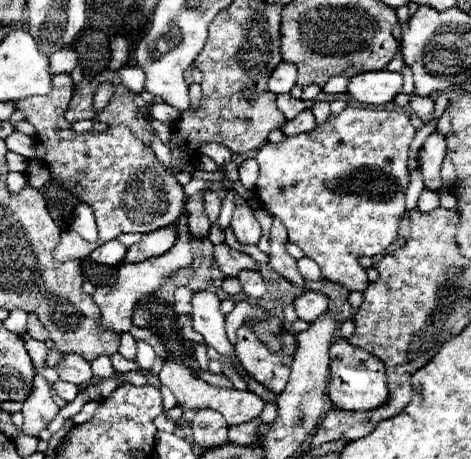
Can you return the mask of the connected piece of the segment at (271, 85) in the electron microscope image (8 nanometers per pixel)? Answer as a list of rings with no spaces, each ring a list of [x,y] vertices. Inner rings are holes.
[[[282,61],[268,79],[268,89],[280,95],[280,93],[290,93],[294,85],[296,85],[296,65]]]

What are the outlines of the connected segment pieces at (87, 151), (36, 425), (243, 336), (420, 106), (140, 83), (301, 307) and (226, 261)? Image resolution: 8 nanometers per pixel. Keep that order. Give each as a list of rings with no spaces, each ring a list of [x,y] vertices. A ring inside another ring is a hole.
[[[54,75],[52,91],[44,97],[28,97],[16,107],[26,113],[26,121],[36,127],[36,135],[46,149],[48,171],[60,187],[68,189],[80,203],[86,203],[98,223],[100,243],[122,233],[150,233],[172,225],[184,211],[186,195],[174,173],[158,161],[126,125],[116,125],[104,133],[76,133],[64,119],[64,110],[74,94],[70,75]]]
[[[40,373],[34,375],[34,389],[30,397],[24,401],[22,415],[24,415],[22,433],[32,437],[38,437],[40,431],[46,429],[48,423],[58,415],[58,405],[52,399],[50,385]]]
[[[246,325],[238,329],[238,341],[234,345],[234,351],[242,361],[244,369],[250,373],[250,377],[254,377],[272,393],[282,393],[290,375],[292,353],[270,353],[256,339],[254,331],[250,331],[250,327]]]
[[[410,93],[410,109],[424,123],[430,123],[434,119],[434,99],[432,97],[418,97],[416,93]]]
[[[126,65],[118,71],[118,75],[120,75],[120,83],[128,91],[132,91],[132,93],[142,93],[144,91],[144,73],[140,73],[140,69]]]
[[[304,291],[300,297],[296,297],[294,309],[296,309],[296,315],[300,319],[314,323],[320,315],[328,313],[330,299],[320,291]]]
[[[226,243],[214,245],[214,259],[218,261],[218,265],[226,277],[234,277],[246,267],[256,267],[256,271],[260,271],[260,265],[250,255],[236,251]]]

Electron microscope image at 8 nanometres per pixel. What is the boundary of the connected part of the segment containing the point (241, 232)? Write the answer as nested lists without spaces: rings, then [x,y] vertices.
[[[236,197],[236,209],[234,209],[230,225],[240,245],[258,245],[260,223],[256,221],[254,211],[250,209],[248,201],[244,201],[242,197]]]

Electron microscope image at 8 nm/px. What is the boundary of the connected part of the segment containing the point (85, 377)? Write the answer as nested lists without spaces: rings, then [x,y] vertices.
[[[76,353],[62,355],[54,369],[56,369],[60,379],[70,381],[74,385],[84,385],[84,383],[88,383],[94,377],[92,369],[90,369],[90,363],[84,361],[84,357],[80,357]]]

